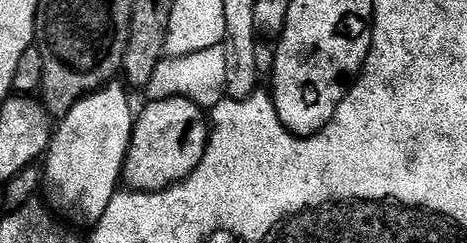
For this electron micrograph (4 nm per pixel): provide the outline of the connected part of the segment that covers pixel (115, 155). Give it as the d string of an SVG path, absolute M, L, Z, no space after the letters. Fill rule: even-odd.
M111 83L96 93L81 98L68 111L66 117L58 122L45 154L45 185L48 190L51 188L50 204L56 210L59 208L65 216L87 225L86 227L94 226L95 222L101 219L101 215L105 215L105 207L109 207L120 188L123 165L127 161L127 148L131 145L131 130L135 128L135 117L133 109L131 113L131 101L127 98L128 90L120 85Z

